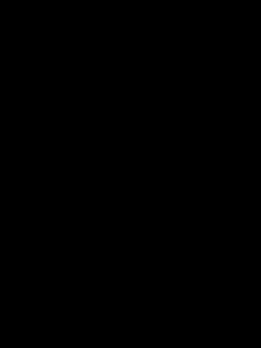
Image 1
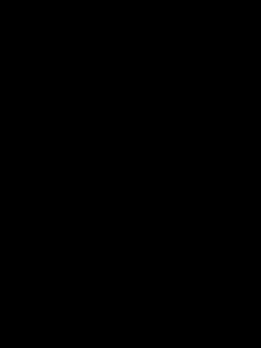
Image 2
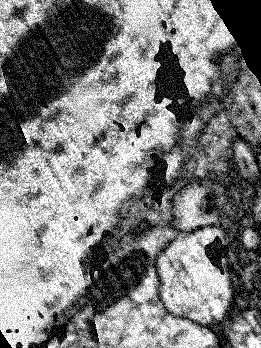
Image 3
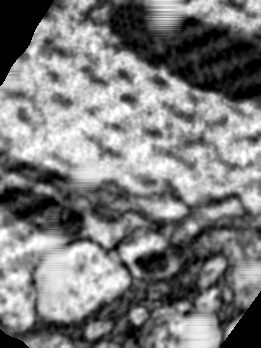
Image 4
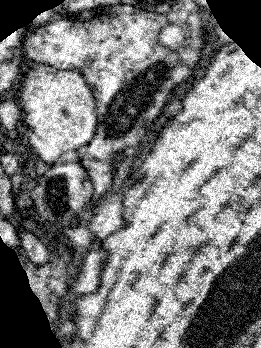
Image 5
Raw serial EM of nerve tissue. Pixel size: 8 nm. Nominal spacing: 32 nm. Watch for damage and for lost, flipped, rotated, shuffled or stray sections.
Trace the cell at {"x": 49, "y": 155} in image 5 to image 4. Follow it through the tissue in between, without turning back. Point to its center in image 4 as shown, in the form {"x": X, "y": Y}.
{"x": 73, "y": 284}

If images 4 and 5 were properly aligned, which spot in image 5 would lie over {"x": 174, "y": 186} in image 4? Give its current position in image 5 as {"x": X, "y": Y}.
{"x": 124, "y": 231}

